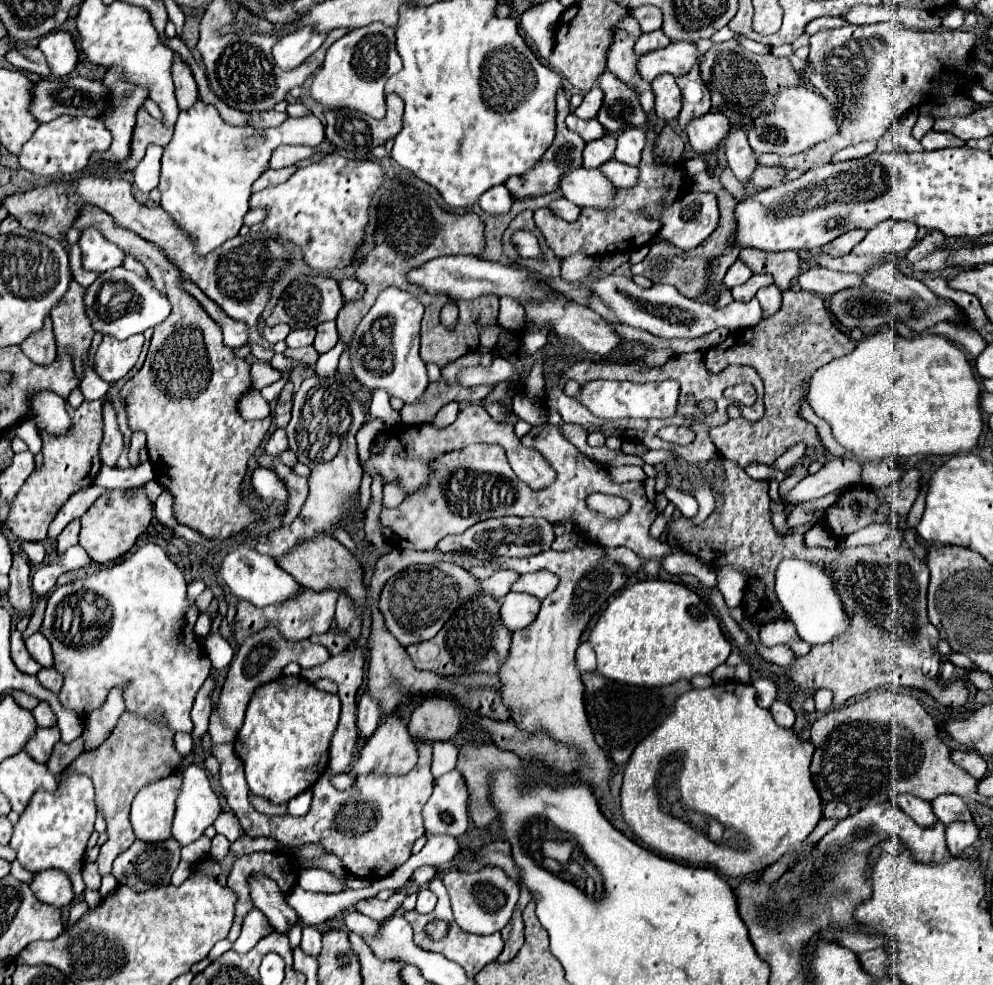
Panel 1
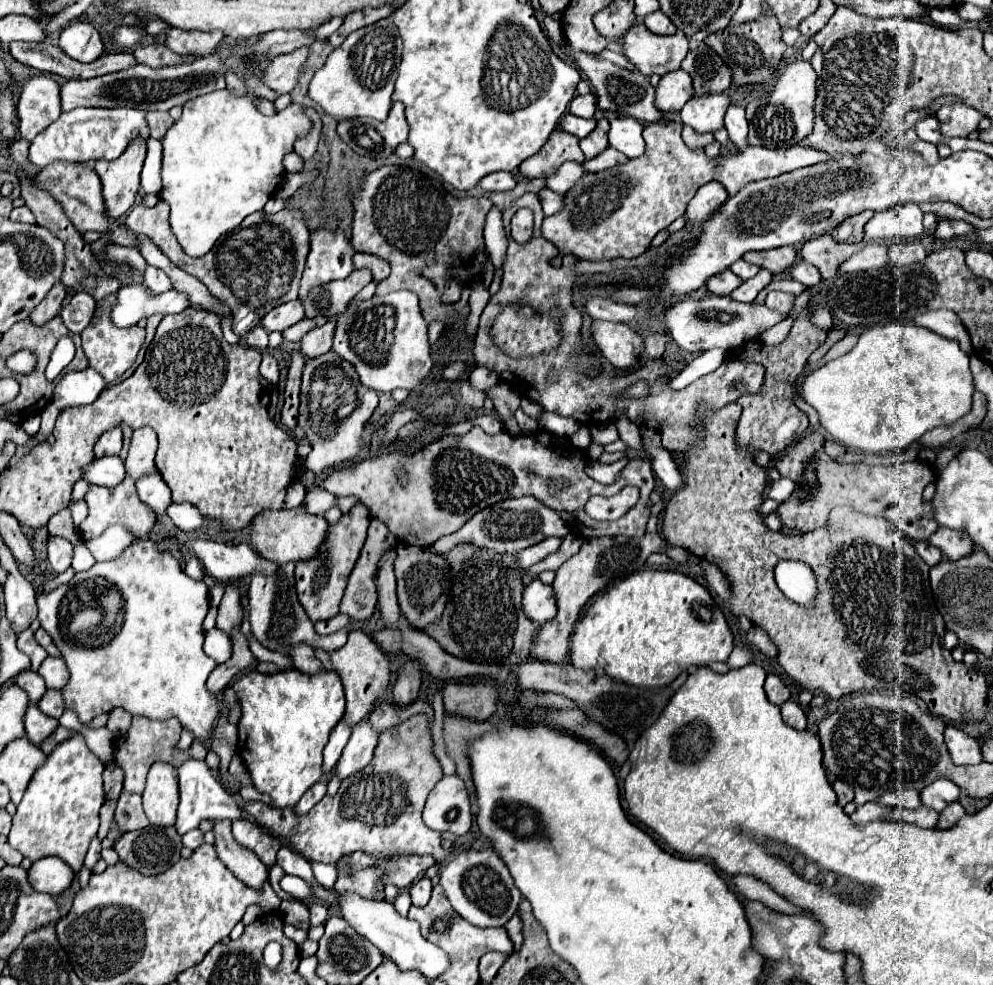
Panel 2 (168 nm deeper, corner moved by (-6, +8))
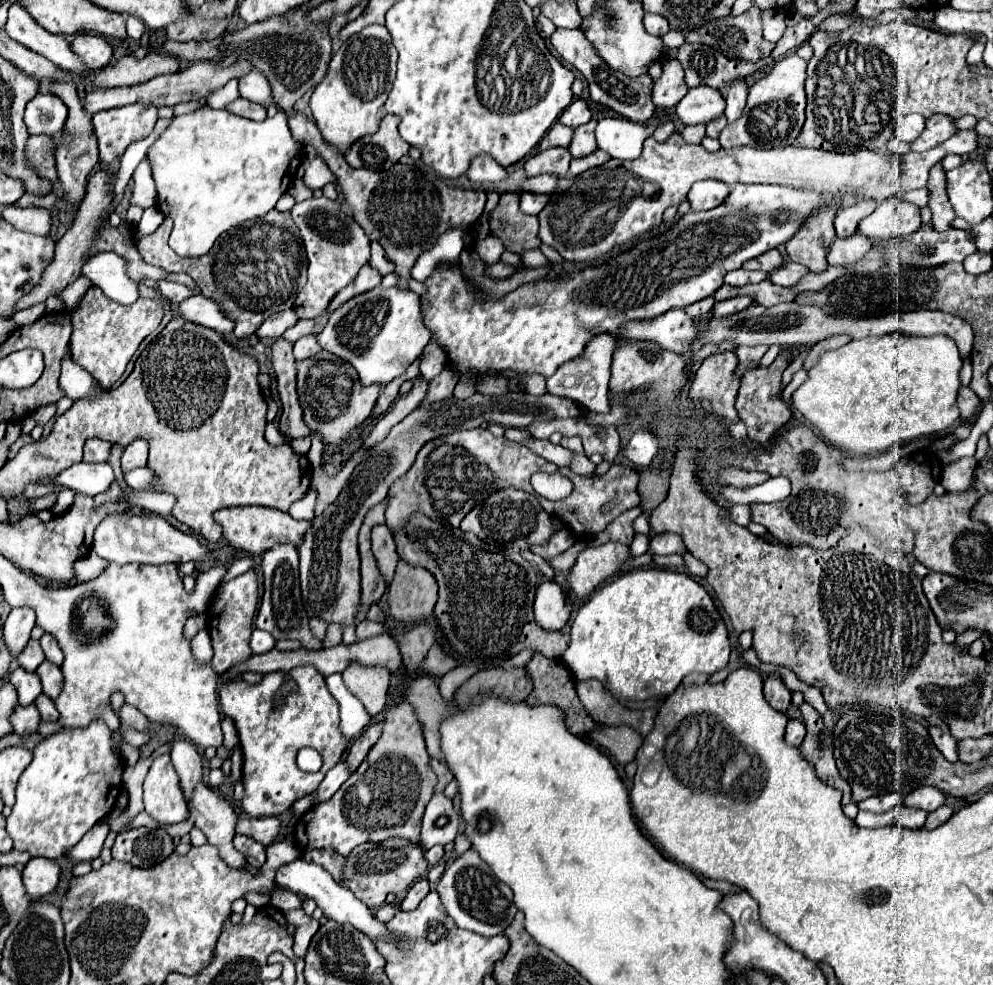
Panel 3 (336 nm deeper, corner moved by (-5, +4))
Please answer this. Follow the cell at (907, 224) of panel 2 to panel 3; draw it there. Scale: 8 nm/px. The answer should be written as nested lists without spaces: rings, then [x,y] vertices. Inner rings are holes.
[[[903,194],[883,200],[873,214],[861,220],[859,232],[869,240],[907,236],[921,226],[919,206],[907,202]]]

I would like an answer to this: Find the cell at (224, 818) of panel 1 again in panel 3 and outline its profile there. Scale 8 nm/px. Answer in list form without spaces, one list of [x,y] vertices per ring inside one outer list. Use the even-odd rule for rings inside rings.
[[[235,834],[233,844],[247,858],[249,866],[253,866],[253,868],[263,866],[263,862],[265,862],[265,846],[263,844],[259,844],[257,840],[253,840],[249,836],[243,836],[243,834]]]

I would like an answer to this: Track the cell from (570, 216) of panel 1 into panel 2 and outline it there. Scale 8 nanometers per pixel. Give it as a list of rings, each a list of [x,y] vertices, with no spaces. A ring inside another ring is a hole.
[[[544,188],[538,196],[540,196],[540,202],[542,202],[546,216],[552,216],[564,208],[564,196],[558,192],[552,192],[550,188]]]

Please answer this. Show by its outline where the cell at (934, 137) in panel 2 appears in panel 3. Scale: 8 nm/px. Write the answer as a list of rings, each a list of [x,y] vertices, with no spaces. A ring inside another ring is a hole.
[[[907,114],[895,128],[895,136],[903,142],[913,142],[925,128],[925,118],[921,114]]]

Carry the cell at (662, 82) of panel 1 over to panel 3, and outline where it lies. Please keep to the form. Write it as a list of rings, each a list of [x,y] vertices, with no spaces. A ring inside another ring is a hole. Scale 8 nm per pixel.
[[[673,60],[663,62],[663,72],[657,80],[653,80],[653,104],[659,108],[673,108],[685,96],[687,84],[683,80],[681,64]]]

